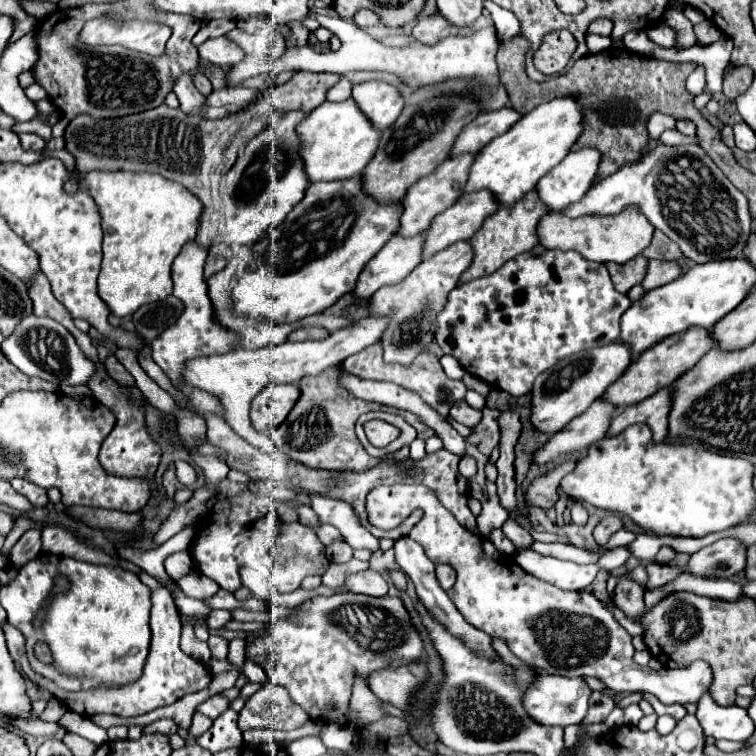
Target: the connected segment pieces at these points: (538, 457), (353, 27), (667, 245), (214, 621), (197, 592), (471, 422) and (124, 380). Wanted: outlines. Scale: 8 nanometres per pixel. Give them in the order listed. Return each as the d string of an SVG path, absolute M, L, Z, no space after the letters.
M595 400L595 404L591 404L591 408L583 412L583 416L577 416L575 420L571 420L571 424L567 424L567 428L549 438L549 442L535 454L535 462L545 464L561 454L589 448L593 442L605 438L615 412L617 406L609 400Z
M309 11L307 17L321 22L325 28L329 28L339 40L341 48L337 52L325 52L319 54L311 50L309 46L287 46L283 56L273 60L273 72L285 72L285 70L313 70L313 72L331 72L331 74L347 74L351 70L387 70L395 76L399 76L403 82L411 86L423 86L423 84L435 84L443 82L447 78L459 78L459 76L469 76L469 78L479 78L485 88L495 82L497 76L497 64L495 64L495 52L499 48L499 38L495 28L483 28L473 32L471 36L447 36L447 40L441 40L435 46L427 44L407 44L401 48L387 48L373 40L367 32L363 32L357 24L351 20L339 18L339 16L327 16L327 14Z
M655 230L655 236L651 240L651 244L643 250L643 256L647 260L679 260L679 264L683 266L683 270L687 272L687 268L691 266L691 262L687 262L685 256L681 256L681 250L671 242L667 240L667 236L663 236L663 232Z
M213 610L211 616L209 616L209 628L211 630L221 630L229 620L231 620L229 610Z
M191 572L185 578L181 578L177 584L179 584L179 588L183 590L185 596L189 596L189 598L201 598L201 600L211 598L219 590L217 582L209 580L201 572Z
M459 400L459 402L455 402L455 404L451 406L449 416L451 416L453 420L457 420L459 424L465 424L465 426L473 428L473 426L477 426L479 420L481 420L481 410L475 410L475 408L471 408L465 400Z
M109 356L104 362L107 374L122 386L134 386L135 380L115 356Z

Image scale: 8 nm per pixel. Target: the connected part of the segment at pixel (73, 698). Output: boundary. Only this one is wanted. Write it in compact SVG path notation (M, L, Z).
M167 588L153 590L151 592L151 604L153 604L153 608L151 608L151 632L153 632L153 638L151 638L151 652L149 652L145 670L143 670L143 676L135 684L127 684L123 688L109 688L109 690L97 688L97 690L87 690L87 692L65 692L59 686L55 686L51 680L41 678L31 670L29 660L25 656L25 638L21 636L21 632L15 626L11 626L9 622L3 622L3 632L5 632L5 638L7 638L9 654L11 654L11 658L15 662L21 664L25 676L33 684L49 690L69 710L73 710L73 712L77 712L81 716L95 716L95 714L101 714L103 710L113 710L113 712L107 712L107 714L115 714L115 716L139 716L139 714L151 712L151 710L155 710L159 706L169 706L169 704L177 702L179 698L183 698L185 694L203 690L211 682L209 668L205 664L189 658L179 648L181 618L179 618L179 610L175 608L175 604L171 600L169 590Z

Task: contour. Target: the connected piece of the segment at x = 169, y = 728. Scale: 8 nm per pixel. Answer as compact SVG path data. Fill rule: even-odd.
M160 719L144 727L144 734L163 733L172 734L178 730L177 724L171 719Z

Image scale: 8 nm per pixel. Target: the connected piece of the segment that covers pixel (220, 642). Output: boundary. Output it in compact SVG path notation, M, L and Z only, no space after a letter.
M211 634L211 636L209 636L209 640L207 640L207 644L209 644L209 650L211 650L213 658L217 658L217 660L227 658L229 642L227 642L225 638L221 638L221 636L217 636L217 634Z

